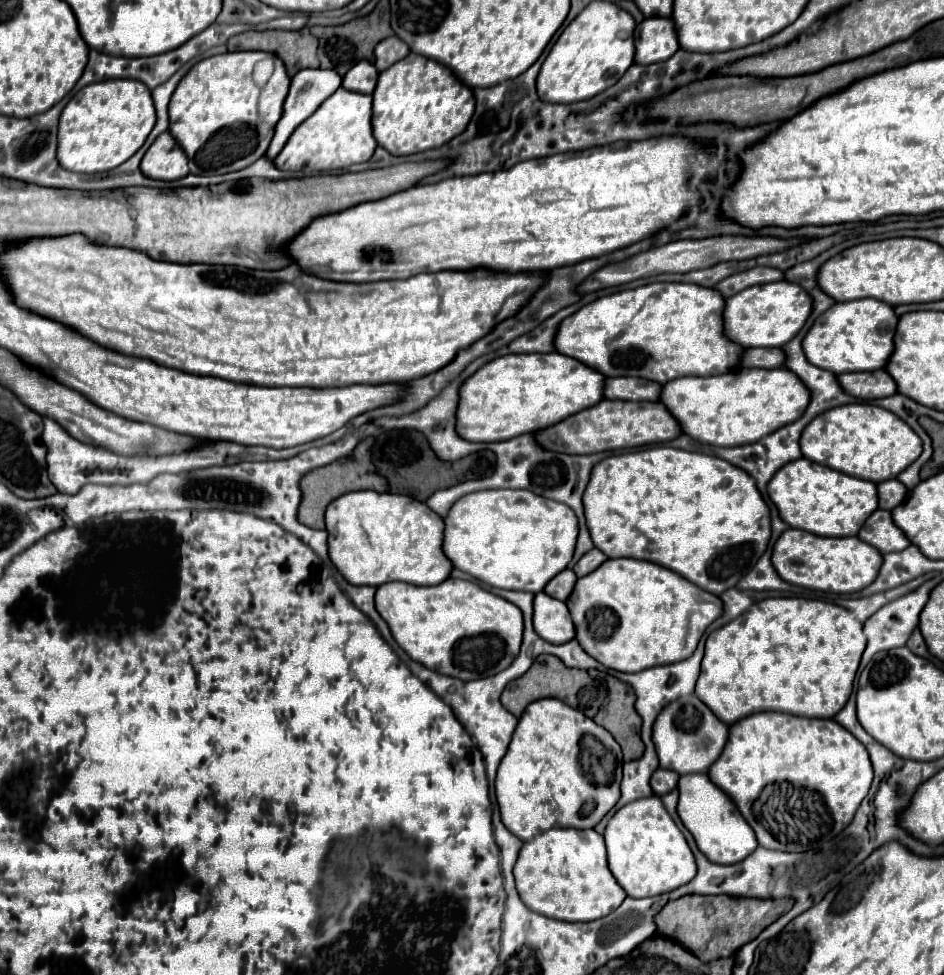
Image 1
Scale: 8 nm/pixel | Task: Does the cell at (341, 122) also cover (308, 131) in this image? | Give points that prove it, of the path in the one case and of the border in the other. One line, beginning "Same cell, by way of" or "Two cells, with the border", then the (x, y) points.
Same cell, by way of (324, 126)

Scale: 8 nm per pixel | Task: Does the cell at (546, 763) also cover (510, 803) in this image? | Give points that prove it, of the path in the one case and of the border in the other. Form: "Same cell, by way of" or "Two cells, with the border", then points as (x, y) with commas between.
Same cell, by way of (523, 774), (514, 777)

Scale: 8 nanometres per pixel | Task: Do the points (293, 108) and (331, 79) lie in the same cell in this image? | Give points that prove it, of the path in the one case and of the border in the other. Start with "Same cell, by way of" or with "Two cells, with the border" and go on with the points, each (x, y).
Same cell, by way of (298, 111)

